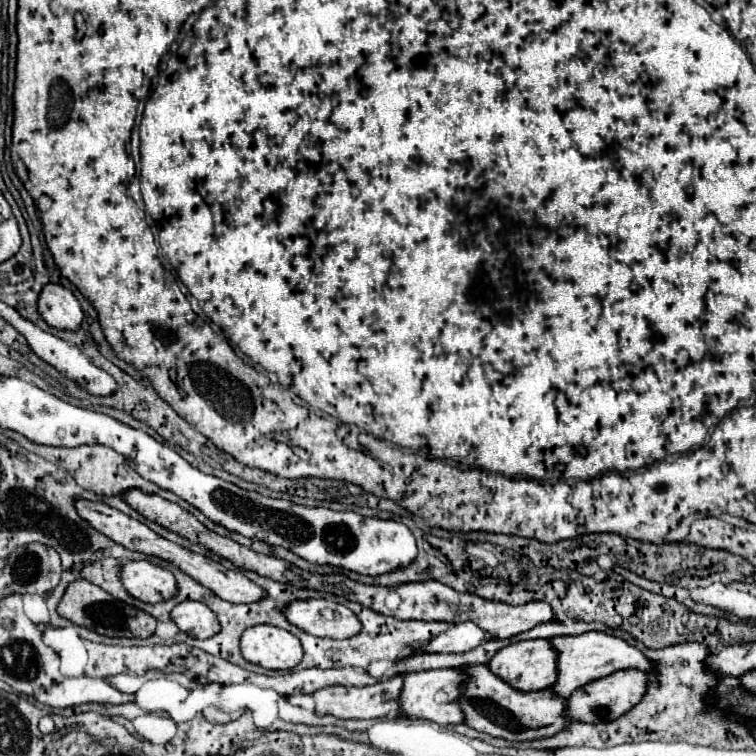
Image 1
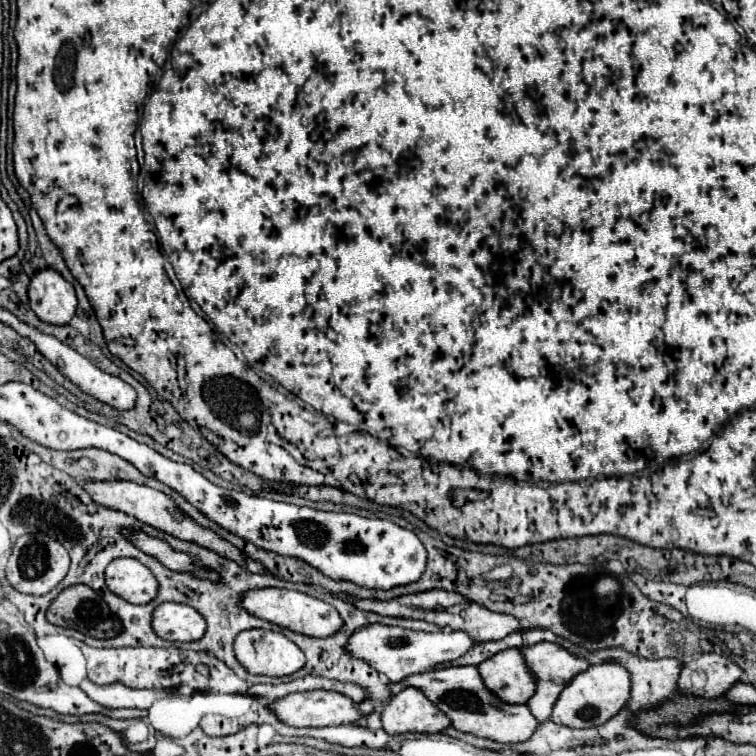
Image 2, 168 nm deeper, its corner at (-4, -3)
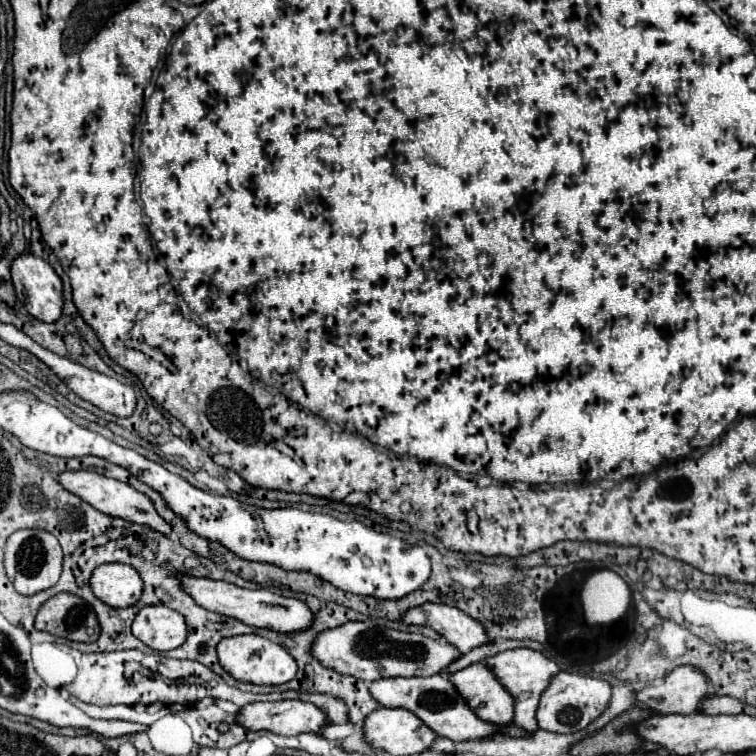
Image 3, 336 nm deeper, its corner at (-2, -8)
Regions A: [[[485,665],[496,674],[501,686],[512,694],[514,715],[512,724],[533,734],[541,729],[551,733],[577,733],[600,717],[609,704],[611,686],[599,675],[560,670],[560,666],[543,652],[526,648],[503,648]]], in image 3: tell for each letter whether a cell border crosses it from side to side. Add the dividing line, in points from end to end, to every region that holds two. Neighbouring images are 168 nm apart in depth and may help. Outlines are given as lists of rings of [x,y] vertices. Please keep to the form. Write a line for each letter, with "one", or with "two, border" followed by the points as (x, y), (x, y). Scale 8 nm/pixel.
A: two, border (559, 669), (548, 681), (540, 695), (535, 710), (535, 720), (538, 728)

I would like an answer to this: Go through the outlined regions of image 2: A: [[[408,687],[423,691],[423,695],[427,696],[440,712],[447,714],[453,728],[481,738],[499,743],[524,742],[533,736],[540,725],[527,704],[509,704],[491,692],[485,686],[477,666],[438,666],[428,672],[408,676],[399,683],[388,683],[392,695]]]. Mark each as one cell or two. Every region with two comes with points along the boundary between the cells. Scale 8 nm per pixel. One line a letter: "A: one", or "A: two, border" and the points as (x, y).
A: one

